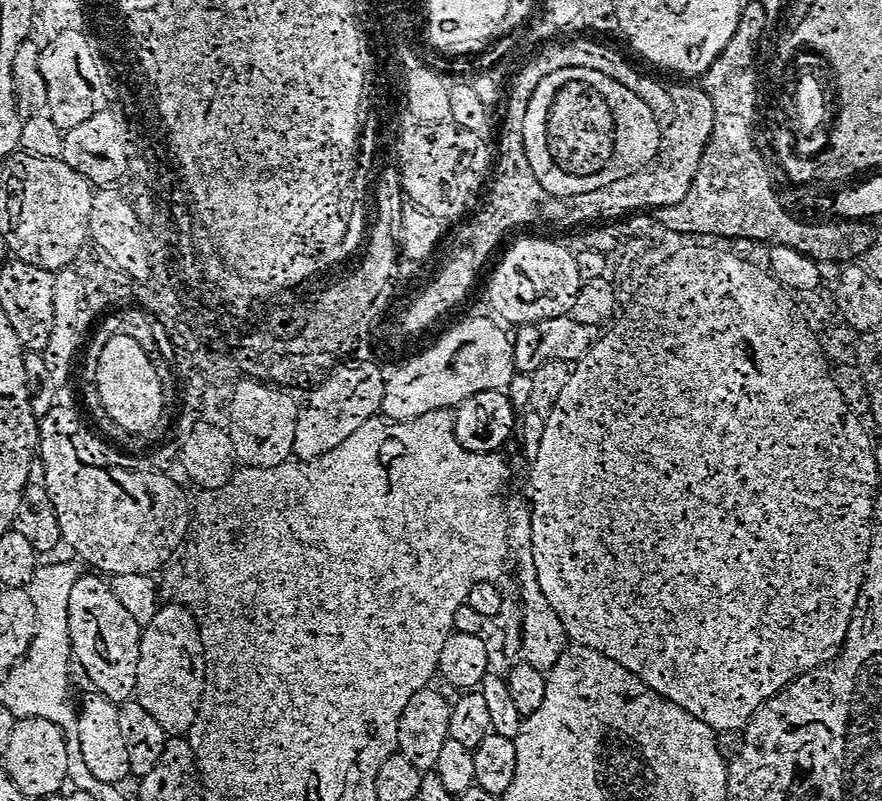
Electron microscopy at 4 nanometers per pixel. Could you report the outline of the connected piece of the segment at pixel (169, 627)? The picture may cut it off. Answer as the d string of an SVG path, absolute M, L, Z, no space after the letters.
M178 603L163 605L155 614L154 620L141 633L139 666L136 673L135 699L162 726L169 737L184 736L196 724L196 715L200 712L200 699L208 687L210 661L204 644L199 619L187 605Z

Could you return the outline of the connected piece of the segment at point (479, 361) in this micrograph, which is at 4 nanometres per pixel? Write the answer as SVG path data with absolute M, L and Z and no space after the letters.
M472 316L454 325L433 348L398 369L388 383L385 402L417 418L443 408L456 410L476 394L507 389L517 374L514 336L499 319L488 316Z

